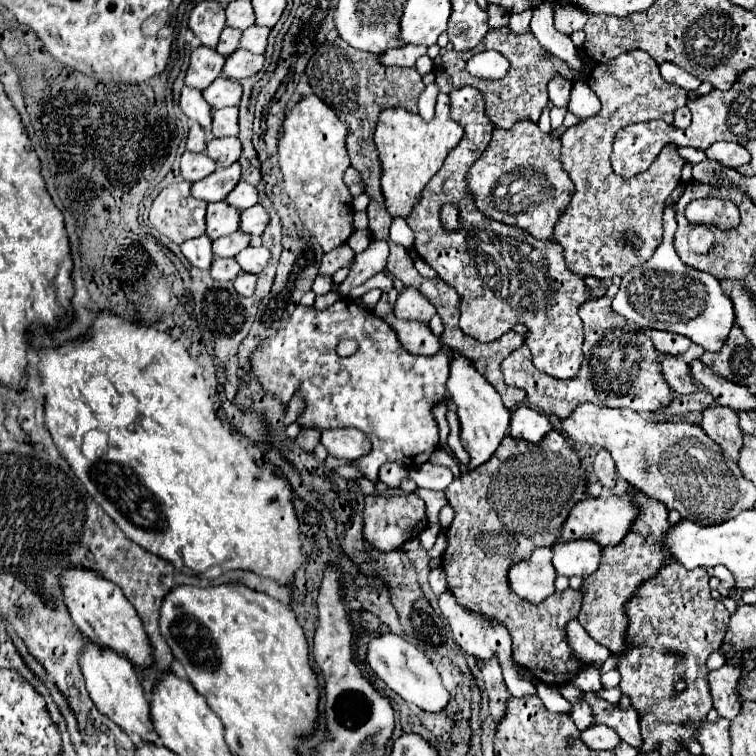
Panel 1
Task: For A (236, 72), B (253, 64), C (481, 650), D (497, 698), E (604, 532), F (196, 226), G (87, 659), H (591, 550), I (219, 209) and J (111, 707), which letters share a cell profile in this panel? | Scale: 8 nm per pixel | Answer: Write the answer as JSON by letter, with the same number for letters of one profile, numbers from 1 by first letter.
{"A":1,"B":1,"C":2,"D":3,"E":4,"F":5,"G":6,"H":7,"I":8,"J":6}

